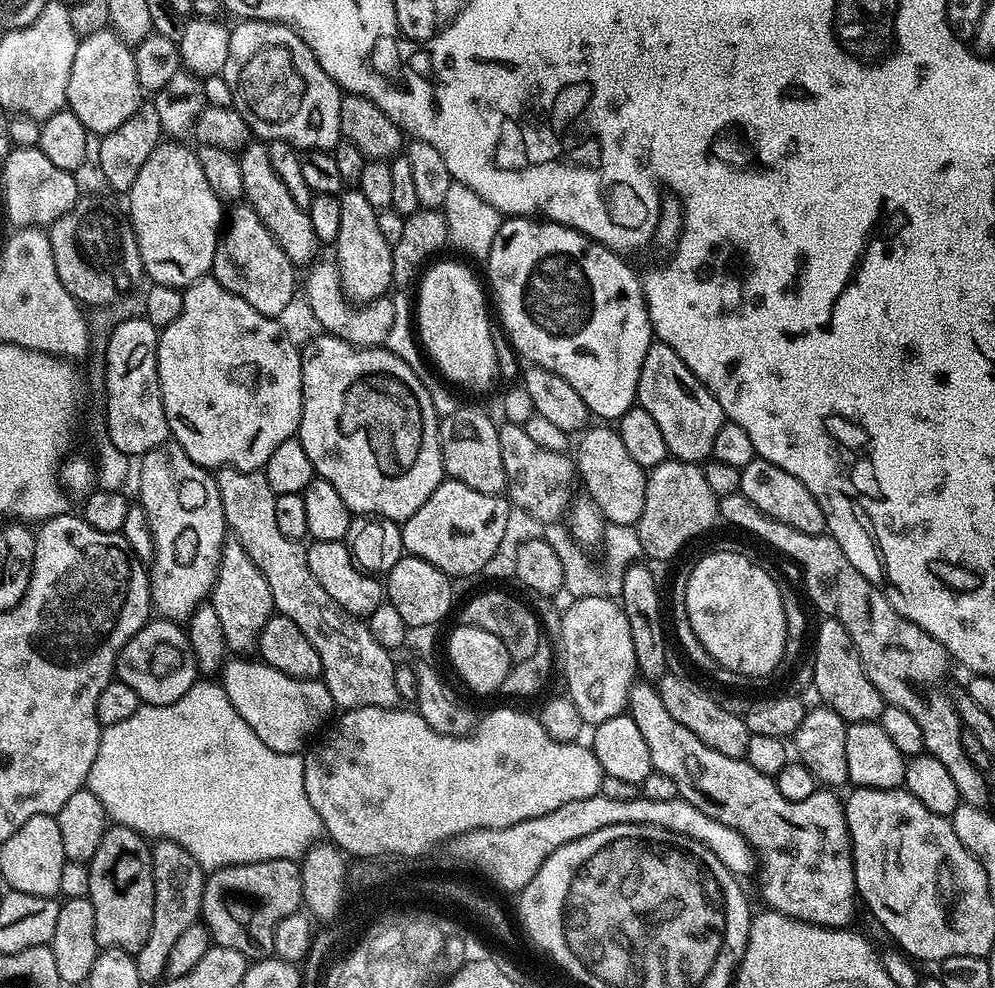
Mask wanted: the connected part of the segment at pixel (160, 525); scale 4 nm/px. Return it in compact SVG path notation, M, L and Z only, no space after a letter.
M175 442L154 446L154 450L139 457L138 464L140 464L138 503L144 507L154 542L150 561L151 607L155 611L157 608L160 611L157 613L163 619L184 622L196 608L211 597L220 565L220 555L226 543L224 511L216 477L209 469L193 462L186 454L186 450L182 450L182 446Z

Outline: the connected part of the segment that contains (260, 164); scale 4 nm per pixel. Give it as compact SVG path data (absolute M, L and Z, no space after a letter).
M250 143L239 153L239 157L242 166L242 190L247 207L252 208L254 214L258 214L258 218L262 218L262 226L270 230L274 242L282 246L282 254L290 258L293 266L308 263L311 265L317 259L315 256L322 251L320 239L318 234L314 234L314 225L311 224L307 211L295 205L294 198L290 198L278 174L274 174L274 168L270 166L268 144Z

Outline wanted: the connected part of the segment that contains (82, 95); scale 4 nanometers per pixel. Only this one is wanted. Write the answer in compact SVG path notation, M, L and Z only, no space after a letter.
M111 30L83 37L76 46L74 66L70 66L66 98L67 111L73 112L89 133L101 137L122 126L122 122L137 112L142 103L142 89L134 70L133 49Z

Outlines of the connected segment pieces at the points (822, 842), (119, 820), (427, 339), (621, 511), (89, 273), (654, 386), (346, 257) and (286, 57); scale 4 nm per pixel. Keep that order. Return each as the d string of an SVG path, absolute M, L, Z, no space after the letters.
M636 682L633 683L630 694L628 695L628 708L634 722L638 722L638 731L642 734L642 738L646 741L646 746L650 746L650 762L653 769L664 775L669 775L679 792L679 799L690 802L690 806L696 806L698 810L702 810L702 814L706 814L710 818L714 818L718 822L722 822L726 826L730 826L734 830L744 836L745 842L752 848L755 859L758 861L758 874L760 870L760 896L765 900L767 907L774 912L780 912L784 916L789 916L791 920L801 920L804 924L816 924L819 928L842 928L847 929L848 924L856 916L856 904L858 908L858 893L856 890L856 871L852 865L852 839L848 837L848 823L844 817L844 806L839 796L832 790L817 790L814 794L810 794L810 798L806 798L802 802L786 802L786 798L782 798L782 794L778 794L778 786L775 779L770 776L758 774L758 770L754 770L754 766L750 766L745 759L726 758L726 754L718 754L718 750L710 750L706 746L706 742L698 742L698 738L694 738L694 734L690 734L690 730L686 730L686 726L682 726L682 722L674 722L674 718L670 718L670 713L666 711L666 706L662 706L662 698L659 691L651 683Z
M208 678L197 679L195 684L178 698L178 702L169 704L145 704L141 703L140 709L126 722L118 722L118 726L110 726L103 729L100 733L100 745L98 754L94 758L94 766L90 766L88 783L86 785L89 792L102 802L106 810L109 821L113 825L129 828L139 832L145 838L151 838L153 841L169 840L182 846L198 862L200 867L205 870L215 870L218 868L229 868L235 864L253 864L263 860L294 860L299 861L304 853L321 839L322 825L314 806L310 806L310 798L306 798L306 786L304 785L304 756L290 752L279 752L270 750L258 734L234 710L230 698L224 693L223 687L219 683L213 682Z
M467 263L435 264L418 280L420 301L415 301L414 304L414 324L418 329L419 343L427 359L434 365L435 371L449 385L457 389L469 388L472 392L484 392L496 380L496 340L492 337L492 324L488 321L488 308L484 305L485 289L482 284L480 289L480 284L476 281L475 274L467 268Z
M589 427L587 431L579 437L579 440L581 440L580 445L576 448L576 452L574 448L576 475L582 488L584 484L585 490L588 491L587 499L597 508L607 523L635 526L642 516L642 510L646 503L648 472L642 466L638 466L638 462L634 462L634 457L626 450L626 445L623 444L619 431L617 431L615 427L600 427L604 428Z
M100 194L81 195L73 208L47 229L58 278L72 297L84 306L112 304L144 276L131 219L104 199L108 198Z
M654 342L646 350L636 399L639 407L644 408L660 427L669 457L686 463L704 462L711 457L714 437L726 422L724 411L718 406L714 394L706 390L704 383L690 371L686 362L682 362L682 358L678 358L678 354L674 354L674 350L670 350L670 346Z
M345 190L340 193L342 206L338 238L334 245L336 257L334 263L340 271L340 285L344 297L355 305L363 306L370 301L381 299L392 282L392 245L382 238L382 230L378 230L377 208L370 206L366 198L358 190Z
M241 19L237 28L233 27L230 31L230 54L226 54L226 66L222 73L224 81L232 86L232 99L236 111L242 114L242 118L246 118L246 122L250 126L253 137L259 138L264 142L273 140L281 140L287 144L291 144L297 150L331 150L341 143L340 135L340 97L342 90L332 81L330 74L326 74L326 70L322 70L322 66L318 66L318 62L314 58L314 54L310 50L310 46L306 46L306 42L302 42L302 38L298 38L298 34L293 28L287 28L285 24L275 24L269 20L246 20Z

